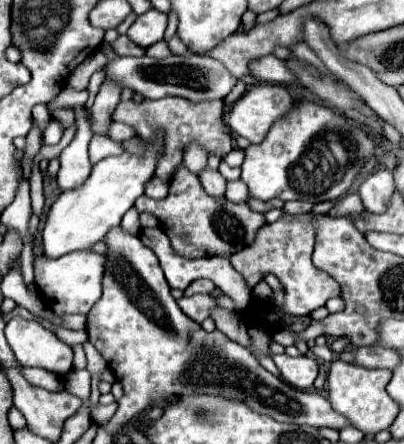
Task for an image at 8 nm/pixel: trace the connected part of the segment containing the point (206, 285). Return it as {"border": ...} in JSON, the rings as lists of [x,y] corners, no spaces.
{"border":[[[201,278],[201,280],[195,280],[195,282],[191,282],[191,284],[187,286],[185,296],[193,296],[193,294],[211,294],[213,290],[215,290],[215,284],[213,284],[211,280]]]}

